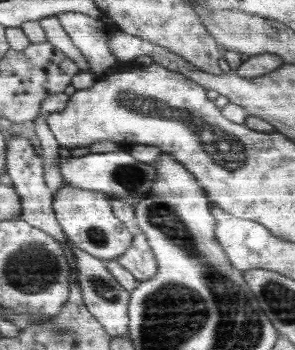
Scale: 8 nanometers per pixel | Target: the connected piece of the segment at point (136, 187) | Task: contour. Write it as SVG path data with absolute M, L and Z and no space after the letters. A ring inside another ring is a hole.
M123 146L120 152L103 152L103 154L91 154L80 158L58 157L58 166L65 176L65 182L72 188L91 190L92 192L104 193L111 198L127 200L137 206L146 200L154 189L155 182L159 178L156 164L146 164L134 158L129 148Z

